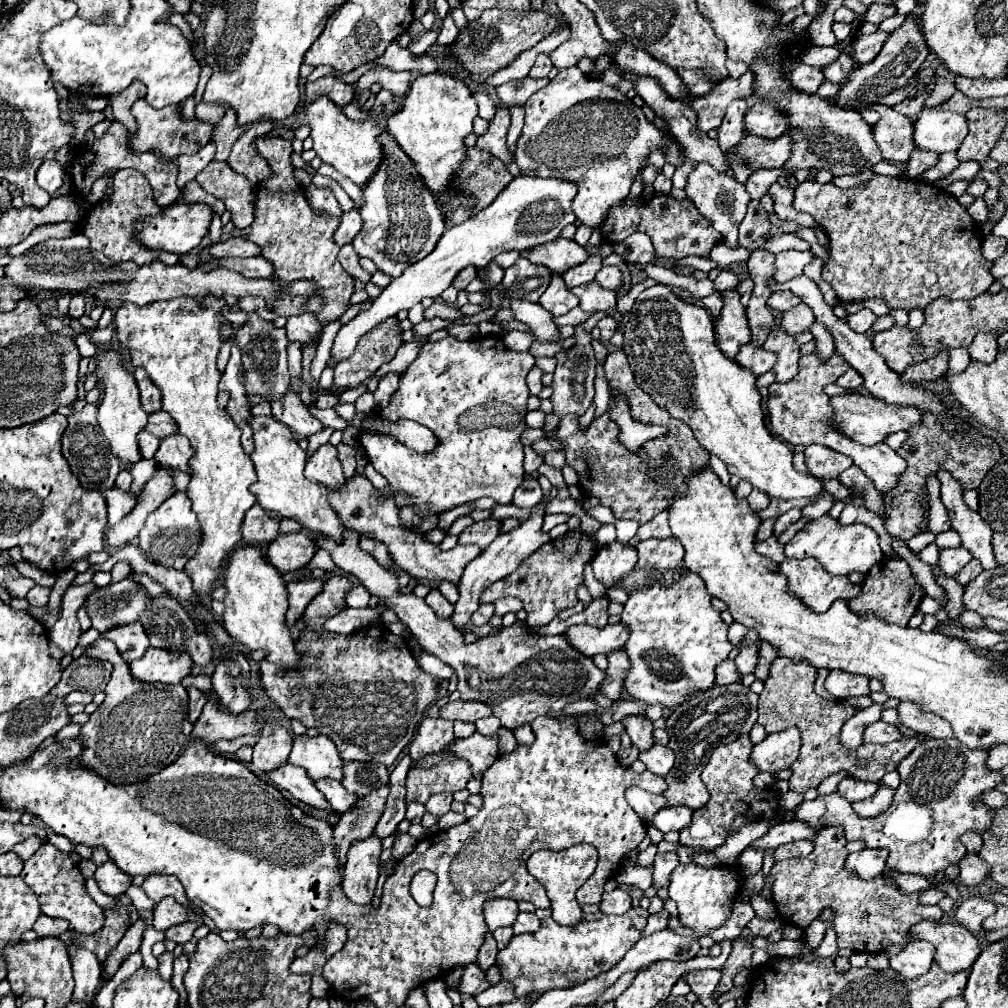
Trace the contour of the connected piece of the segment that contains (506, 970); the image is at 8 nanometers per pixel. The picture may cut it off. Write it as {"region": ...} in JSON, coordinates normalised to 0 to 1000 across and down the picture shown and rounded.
{"region":[[[625,901],[621,907],[597,909],[589,915],[577,915],[562,921],[548,911],[538,913],[536,923],[528,927],[508,929],[506,937],[494,944],[494,958],[498,968],[508,972],[512,988],[520,990],[528,984],[540,984],[548,980],[563,980],[569,972],[579,974],[601,962],[605,962],[627,937],[635,933],[635,925],[641,919],[643,905],[637,901]]]}

